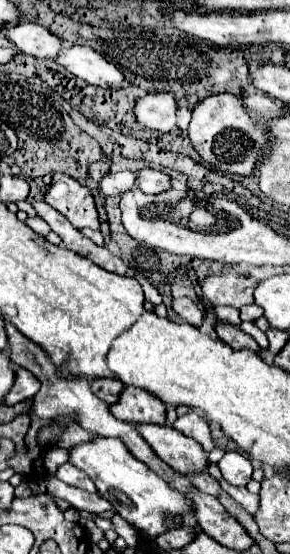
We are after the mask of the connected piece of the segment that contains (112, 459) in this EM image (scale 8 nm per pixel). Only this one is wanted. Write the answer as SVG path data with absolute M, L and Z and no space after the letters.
M95 434L89 442L81 442L69 448L69 462L89 474L97 486L97 492L111 502L113 510L121 518L151 538L165 532L163 514L173 512L183 520L191 512L191 502L183 494L171 490L163 478L159 478L149 466L137 460L119 438L103 438Z

